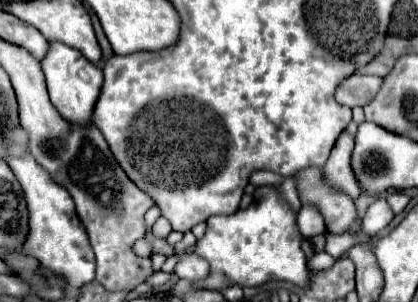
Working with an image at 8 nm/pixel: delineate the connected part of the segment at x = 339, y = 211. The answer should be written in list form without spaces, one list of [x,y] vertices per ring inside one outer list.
[[[305,168],[297,176],[297,188],[301,202],[311,202],[319,206],[325,216],[327,232],[343,234],[355,220],[355,204],[343,192],[327,186],[321,178],[321,168]]]

